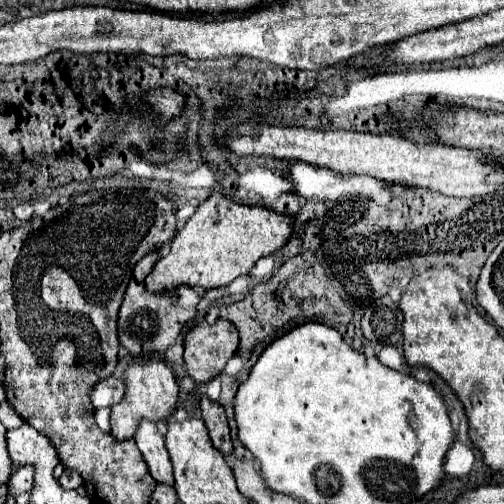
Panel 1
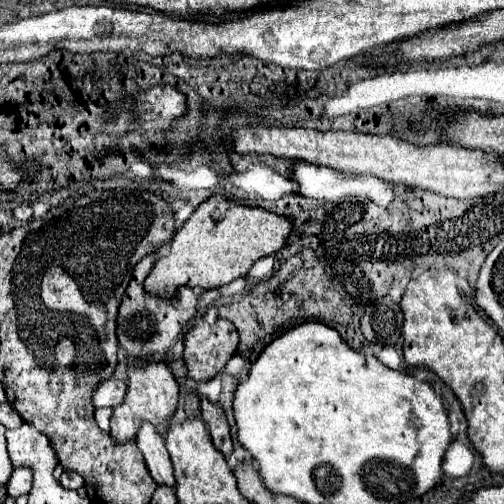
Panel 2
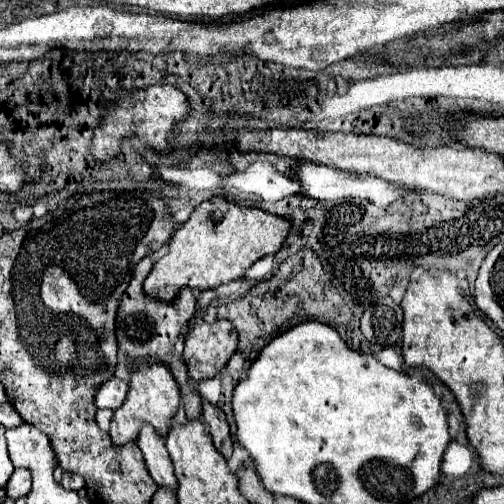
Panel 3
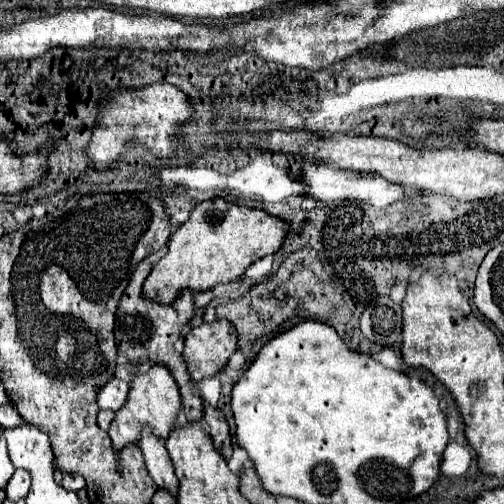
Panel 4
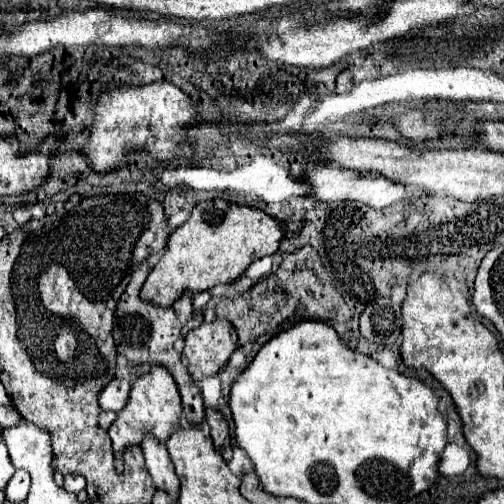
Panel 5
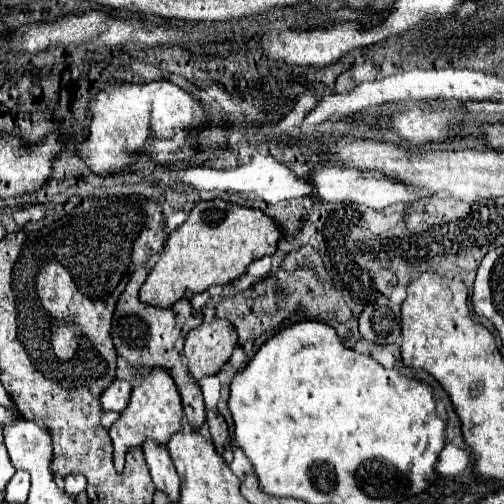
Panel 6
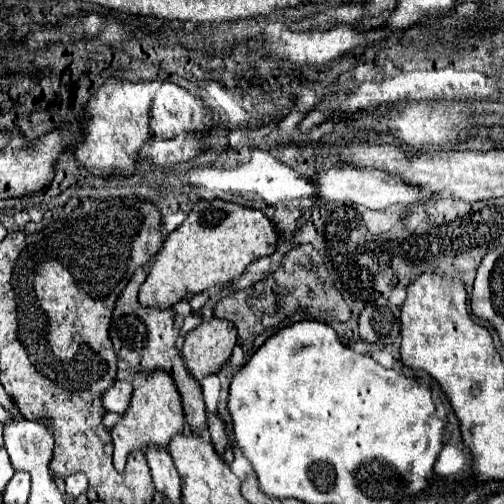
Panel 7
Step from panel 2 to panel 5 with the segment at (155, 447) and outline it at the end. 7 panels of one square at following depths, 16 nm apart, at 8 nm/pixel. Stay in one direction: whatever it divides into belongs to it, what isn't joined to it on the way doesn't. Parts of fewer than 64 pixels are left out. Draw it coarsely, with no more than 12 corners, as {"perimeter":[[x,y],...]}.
{"perimeter":[[144,434],[140,448],[158,490],[178,498],[178,476],[164,442]]}

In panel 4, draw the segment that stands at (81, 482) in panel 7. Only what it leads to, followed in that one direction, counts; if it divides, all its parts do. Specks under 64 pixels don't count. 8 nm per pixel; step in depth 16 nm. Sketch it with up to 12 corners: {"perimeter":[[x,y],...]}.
{"perimeter":[[64,474],[62,486],[66,490],[82,490],[84,478],[80,474]]}

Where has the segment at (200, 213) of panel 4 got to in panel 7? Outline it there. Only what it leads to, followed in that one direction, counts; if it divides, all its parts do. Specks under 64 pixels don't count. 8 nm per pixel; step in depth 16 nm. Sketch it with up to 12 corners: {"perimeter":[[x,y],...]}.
{"perimeter":[[198,202],[138,298],[168,308],[272,256],[260,210]]}

